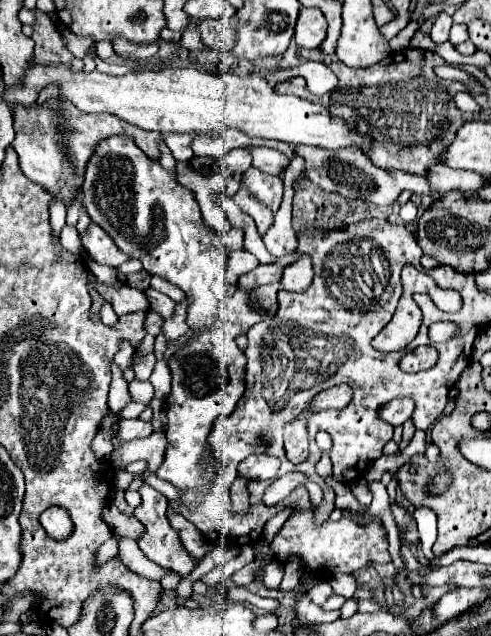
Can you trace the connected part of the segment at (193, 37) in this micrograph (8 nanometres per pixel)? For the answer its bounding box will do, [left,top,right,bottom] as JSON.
[177,19,205,51]

